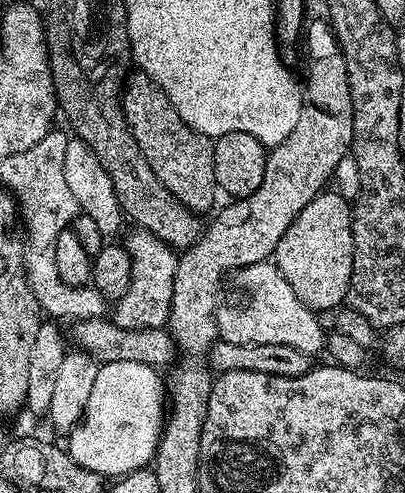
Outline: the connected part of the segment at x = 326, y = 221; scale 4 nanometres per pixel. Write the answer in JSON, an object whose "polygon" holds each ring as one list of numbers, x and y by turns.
{"polygon":[[330,192,319,193,300,215,296,215,292,227,284,231,272,258,284,279,288,279,288,287,292,287,298,298,315,311,337,310,346,301,352,279,352,205,340,194]]}

